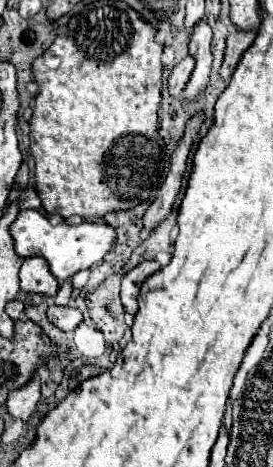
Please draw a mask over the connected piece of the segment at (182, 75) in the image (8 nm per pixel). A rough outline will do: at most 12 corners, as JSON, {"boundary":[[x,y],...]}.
{"boundary":[[192,56],[176,64],[168,78],[168,90],[174,98],[182,96],[194,70]]}

